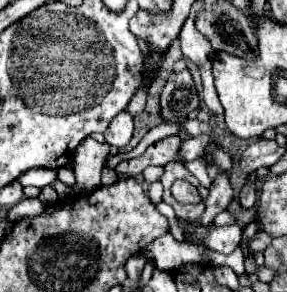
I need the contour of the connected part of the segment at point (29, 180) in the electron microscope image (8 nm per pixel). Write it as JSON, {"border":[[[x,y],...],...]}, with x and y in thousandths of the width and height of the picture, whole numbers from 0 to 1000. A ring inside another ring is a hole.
{"border":[[[115,579],[101,592],[80,592],[66,606],[66,627],[80,640],[136,640],[136,647],[150,647],[150,640],[178,634],[192,613],[199,613],[199,586],[185,586],[185,579]]]}

